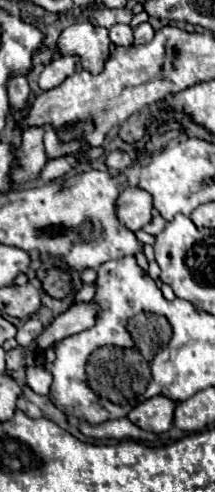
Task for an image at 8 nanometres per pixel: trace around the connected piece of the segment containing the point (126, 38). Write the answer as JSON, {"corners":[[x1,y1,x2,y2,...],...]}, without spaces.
{"corners":[[113,25,109,27,109,41,113,45,131,45,133,43,133,31,129,25]]}

